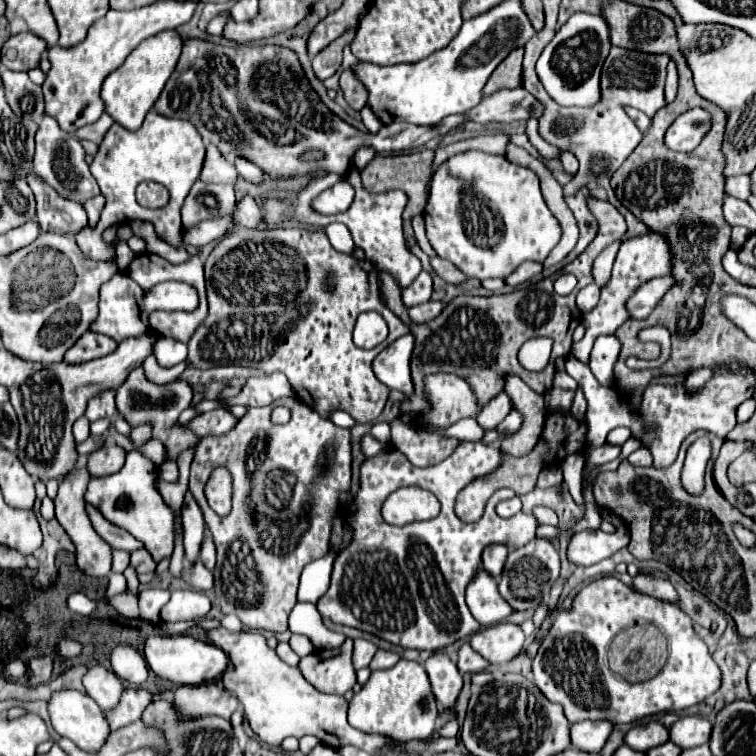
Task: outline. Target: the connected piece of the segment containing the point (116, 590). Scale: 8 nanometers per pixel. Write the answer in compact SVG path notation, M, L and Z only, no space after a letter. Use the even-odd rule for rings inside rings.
M110 574L110 584L106 588L106 594L104 594L104 600L110 600L112 596L123 593L126 590L126 580L122 574Z

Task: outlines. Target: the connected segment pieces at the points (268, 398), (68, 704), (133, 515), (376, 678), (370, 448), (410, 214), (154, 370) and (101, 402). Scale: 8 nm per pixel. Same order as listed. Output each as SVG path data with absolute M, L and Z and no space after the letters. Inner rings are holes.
M272 372L266 376L248 378L246 386L238 396L221 400L228 406L262 406L262 404L272 404L276 398L282 396L294 396L292 386L288 384L288 378L282 372Z
M58 690L52 694L52 698L48 700L48 714L50 714L50 722L52 728L64 736L70 738L78 748L94 752L96 748L100 748L100 744L104 744L104 740L108 738L108 722L104 720L102 710L98 708L98 704L88 696L82 694L78 690Z
M140 450L126 452L126 464L122 470L118 470L112 476L104 478L90 478L86 500L100 510L100 514L130 532L138 542L144 544L144 548L152 554L154 562L160 562L164 558L172 556L174 542L176 542L176 510L168 506L154 486L158 480L158 470L150 458L146 458Z
M400 660L388 670L372 672L362 690L354 694L354 702L350 702L348 708L350 726L366 734L380 734L398 742L428 738L436 728L436 716L438 704L432 696L428 674L418 662L410 660Z
M364 434L362 440L360 440L360 448L362 448L362 454L364 454L364 456L376 456L376 454L380 454L380 450L384 450L386 446L388 446L388 444L376 442L376 440L372 440L368 434Z
M422 150L422 152L404 152L404 154L376 154L372 162L368 162L360 174L362 174L362 184L368 192L388 192L388 190L402 190L408 196L408 204L404 208L404 220L414 218L424 210L424 204L428 200L428 190L430 190L430 164L432 164L434 152L432 150Z
M148 356L148 358L144 358L142 368L144 368L146 380L150 380L152 384L158 384L158 386L166 386L166 384L174 382L174 380L180 376L180 372L186 368L186 364L180 362L180 364L176 364L176 366L162 368L162 366L158 366L158 362L154 360L154 356Z
M104 392L96 398L92 398L88 402L86 408L86 418L90 422L98 420L98 418L112 418L116 414L116 406L114 406L114 392Z

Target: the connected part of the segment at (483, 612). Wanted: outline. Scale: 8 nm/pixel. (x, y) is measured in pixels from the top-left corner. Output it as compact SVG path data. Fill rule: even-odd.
M478 568L476 576L470 580L466 588L466 604L480 626L498 624L514 612L508 602L498 594L496 578L484 568Z

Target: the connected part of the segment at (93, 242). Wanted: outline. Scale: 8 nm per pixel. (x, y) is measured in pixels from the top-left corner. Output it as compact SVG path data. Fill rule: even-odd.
M148 112L144 124L136 130L130 132L122 128L120 124L112 124L112 128L106 132L104 140L98 146L98 154L94 156L90 164L90 172L96 178L101 194L106 198L106 204L100 214L100 222L90 228L84 226L74 234L78 248L82 254L86 254L92 260L114 260L116 254L110 250L110 246L102 240L102 232L110 226L116 224L128 224L132 220L146 220L152 222L156 232L164 236L164 242L170 242L174 246L182 246L176 236L180 236L180 204L184 202L184 196L196 182L200 168L204 162L204 144L196 128L188 120L176 120L176 118L166 118L160 116L158 112ZM152 180L168 188L170 192L170 202L162 210L144 210L136 200L134 200L134 190L140 182Z

